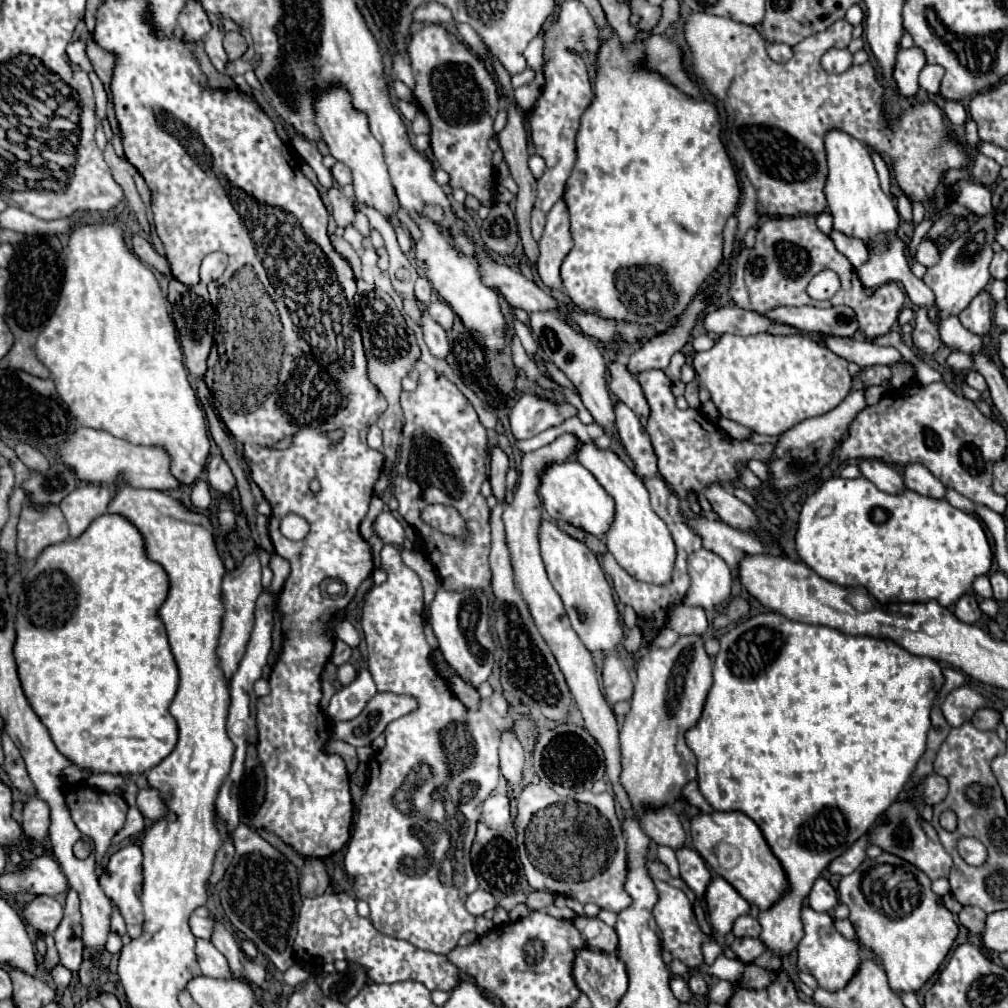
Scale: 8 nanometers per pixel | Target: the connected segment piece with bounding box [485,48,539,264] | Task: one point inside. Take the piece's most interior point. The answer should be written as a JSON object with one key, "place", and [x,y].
{"place":[513,140]}

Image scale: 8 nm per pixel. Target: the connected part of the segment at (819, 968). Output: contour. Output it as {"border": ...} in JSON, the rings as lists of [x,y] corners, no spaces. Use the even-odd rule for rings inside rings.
{"border":[[[803,906],[801,920],[805,928],[805,936],[799,942],[799,960],[797,966],[803,972],[811,972],[821,988],[829,992],[837,992],[849,984],[849,978],[857,974],[857,966],[861,966],[861,946],[857,940],[849,940],[839,934],[833,926],[833,920],[825,912],[815,912],[811,906]]]}

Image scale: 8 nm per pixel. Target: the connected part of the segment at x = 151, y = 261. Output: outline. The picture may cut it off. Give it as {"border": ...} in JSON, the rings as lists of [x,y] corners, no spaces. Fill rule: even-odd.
{"border":[[[133,234],[133,236],[131,236],[131,250],[133,250],[133,254],[135,254],[141,262],[157,268],[157,270],[163,272],[163,274],[171,274],[167,260],[165,260],[163,256],[159,256],[143,236],[139,236],[139,234]]]}

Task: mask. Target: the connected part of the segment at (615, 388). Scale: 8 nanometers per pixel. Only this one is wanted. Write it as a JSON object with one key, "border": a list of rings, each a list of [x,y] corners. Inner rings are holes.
{"border":[[[611,362],[607,366],[607,372],[609,372],[609,390],[611,394],[627,404],[635,414],[641,414],[641,416],[649,416],[649,404],[643,396],[643,390],[639,386],[639,382],[635,380],[635,376],[627,370],[627,366],[619,364],[619,362]]]}

